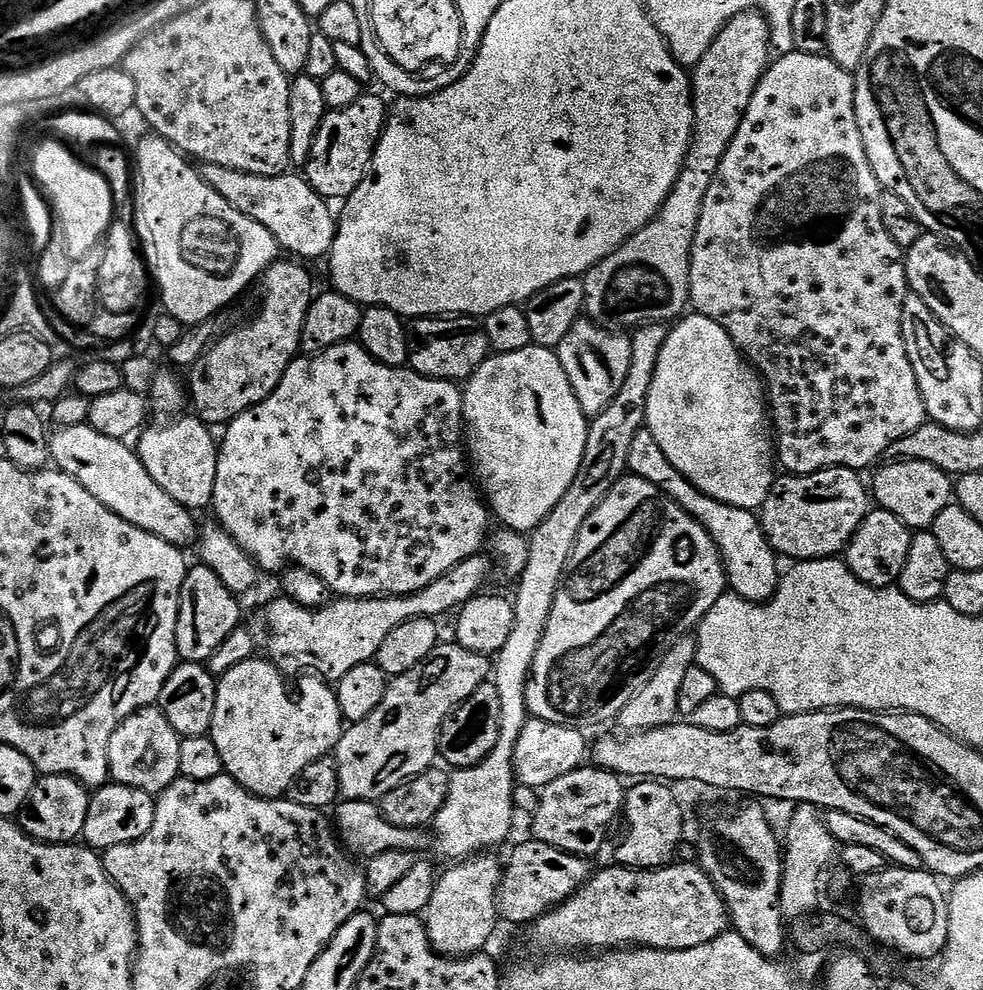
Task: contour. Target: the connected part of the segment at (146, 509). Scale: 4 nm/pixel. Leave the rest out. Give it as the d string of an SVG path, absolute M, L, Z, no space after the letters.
M88 424L59 427L49 439L49 457L59 471L70 474L98 502L124 521L181 550L187 549L187 544L197 543L198 527L192 517L195 515L182 506L182 502L174 502L174 498L154 482L154 478L146 473L140 456L125 441L98 434Z

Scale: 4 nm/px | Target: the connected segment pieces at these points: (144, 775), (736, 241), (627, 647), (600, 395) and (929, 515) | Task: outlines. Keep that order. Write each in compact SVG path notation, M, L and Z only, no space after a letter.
M159 707L142 708L134 715L127 716L122 726L114 730L114 738L110 738L108 770L111 779L117 784L134 786L153 794L165 792L180 776L178 746L181 739L174 726L166 722Z
M794 51L785 52L776 59L769 63L767 72L758 82L758 86L754 90L754 98L750 98L750 106L742 118L742 126L738 126L738 134L734 134L734 142L730 142L730 146L722 158L722 166L718 166L718 174L706 194L706 202L702 206L702 214L698 218L698 230L694 234L694 246L692 247L690 304L699 315L718 322L718 326L722 326L722 330L726 330L730 334L730 338L740 350L740 355L747 358L762 377L766 385L766 399L770 405L770 420L774 425L774 444L778 449L778 464L785 473L805 476L811 472L820 472L824 468L865 470L864 468L870 467L883 452L887 453L894 442L906 438L906 434L914 434L914 430L918 430L926 423L924 399L918 390L918 378L914 378L914 366L910 366L910 358L906 354L906 342L902 334L902 306L906 297L910 295L908 275L904 269L905 253L894 242L894 238L890 238L890 234L886 234L886 226L882 222L882 206L880 205L882 189L870 162L866 158L862 134L856 121L856 82L853 73L847 72L845 68L835 64L832 57L827 54L815 56L814 54Z
M631 474L620 477L617 484L612 485L606 498L582 522L582 530L576 539L574 550L568 559L564 576L554 598L554 606L550 610L550 618L546 622L546 634L542 634L542 646L538 646L538 654L534 654L534 666L526 686L526 702L529 713L535 719L554 722L562 726L570 726L581 730L588 730L591 724L604 724L607 720L615 721L620 715L622 706L654 678L654 670L658 670L658 662L666 658L668 648L678 642L678 638L689 635L703 620L704 616L712 609L714 602L726 594L728 588L728 575L724 573L724 563L716 543L689 512L682 510L658 486L646 482L642 478Z
M587 318L576 320L574 326L570 326L570 334L562 338L558 355L585 416L595 418L614 402L626 382L626 374L630 374L631 353L632 342L627 335L602 328Z
M896 460L870 480L870 492L883 511L894 514L909 530L931 529L934 518L954 500L954 480L930 462Z

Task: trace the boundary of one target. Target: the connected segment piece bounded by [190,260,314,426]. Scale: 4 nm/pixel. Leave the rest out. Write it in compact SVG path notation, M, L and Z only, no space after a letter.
M278 260L268 267L262 277L264 284L264 301L260 304L260 313L249 324L236 328L233 332L225 331L201 354L201 358L190 368L192 388L190 384L190 404L193 404L195 415L209 426L227 426L231 420L238 418L246 410L258 406L277 388L286 374L286 370L297 359L301 351L300 339L306 322L306 314L314 299L312 292L312 276L305 265L300 262Z

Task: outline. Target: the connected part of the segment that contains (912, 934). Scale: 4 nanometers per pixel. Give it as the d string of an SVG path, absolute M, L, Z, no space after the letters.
M889 866L880 872L863 877L860 888L860 916L858 923L870 938L897 957L934 961L943 953L948 940L948 896L940 889L941 881L924 868Z

